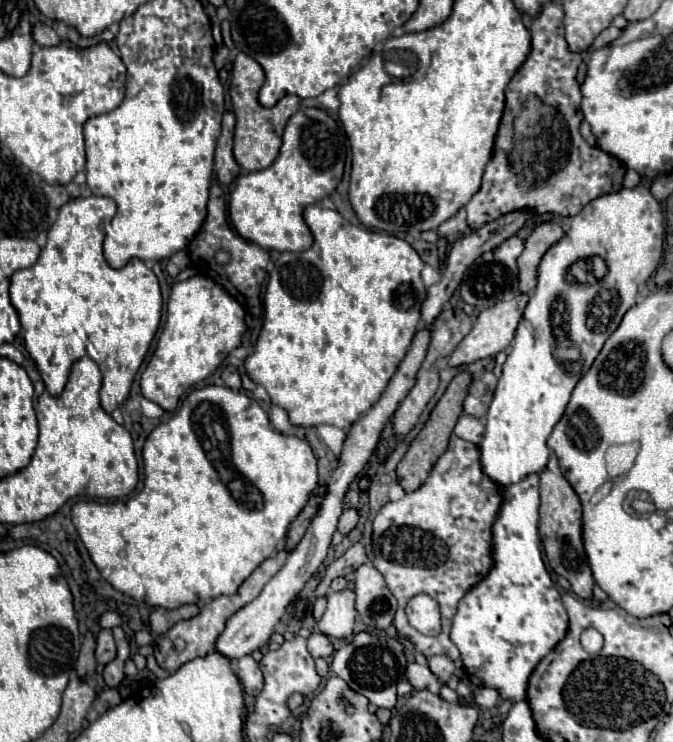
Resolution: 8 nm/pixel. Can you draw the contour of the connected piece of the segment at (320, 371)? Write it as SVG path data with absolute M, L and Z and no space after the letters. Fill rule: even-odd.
M312 204L304 210L304 220L314 234L314 244L312 244L312 248L308 248L304 252L296 252L296 254L282 252L280 258L276 260L274 270L270 272L270 280L268 280L266 296L264 296L264 326L262 326L260 336L256 340L256 350L246 358L244 366L246 366L248 376L256 384L262 384L266 388L272 404L276 404L288 412L292 424L296 424L296 426L330 424L330 426L346 430L358 420L358 414L364 414L366 410L370 410L378 402L378 398L382 396L384 388L388 386L390 378L394 376L398 364L402 362L402 358L406 356L406 352L412 344L412 338L414 338L418 324L420 324L420 306L422 306L424 296L426 296L426 286L422 284L422 278L420 278L424 262L420 260L416 250L406 240L400 240L400 238L384 234L384 232L372 232L366 228L352 226L336 210L326 210L326 208Z

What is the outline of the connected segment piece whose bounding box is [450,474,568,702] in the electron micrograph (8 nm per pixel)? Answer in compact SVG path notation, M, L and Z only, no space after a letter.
M530 474L518 484L504 488L504 502L498 514L498 520L492 526L494 536L494 568L486 576L486 580L478 582L458 606L458 612L452 622L450 638L456 642L464 668L468 674L478 676L484 686L492 686L500 692L502 698L512 702L526 698L528 678L534 666L550 652L562 636L566 636L568 614L562 604L560 592L556 590L540 552L540 536L538 536L538 476Z

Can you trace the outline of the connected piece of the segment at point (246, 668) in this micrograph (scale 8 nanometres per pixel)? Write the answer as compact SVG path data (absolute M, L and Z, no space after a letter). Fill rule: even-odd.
M242 656L242 658L234 660L234 670L238 672L238 678L240 678L246 694L256 696L264 688L262 670L252 656Z

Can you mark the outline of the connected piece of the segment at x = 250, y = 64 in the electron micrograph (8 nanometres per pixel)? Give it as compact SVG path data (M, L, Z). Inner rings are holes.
M240 52L236 56L236 60L234 60L232 84L230 84L230 98L232 98L232 106L234 106L234 114L236 114L234 158L248 172L264 170L278 158L286 122L300 108L300 98L298 96L284 96L274 108L264 108L258 102L258 92L260 92L262 84L264 84L264 70L262 70L262 66L254 58L250 58L250 56Z

